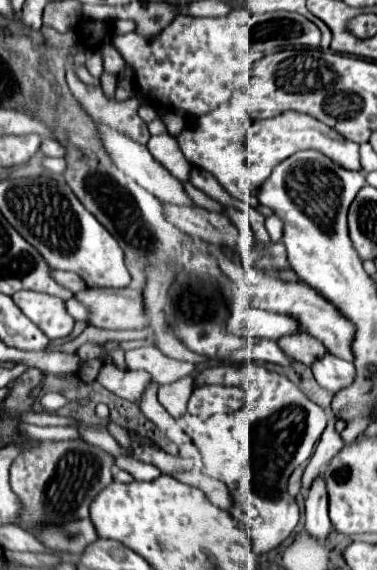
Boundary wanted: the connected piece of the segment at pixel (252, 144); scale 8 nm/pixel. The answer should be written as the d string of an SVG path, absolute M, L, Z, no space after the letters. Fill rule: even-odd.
M236 94L230 102L224 106L218 106L216 110L196 118L192 126L186 126L178 136L178 146L186 160L210 172L222 186L232 194L256 194L262 180L266 180L272 172L272 168L282 162L284 158L292 156L298 150L304 148L314 148L338 162L344 168L350 170L360 170L360 160L358 160L358 144L352 140L346 140L340 132L334 132L334 128L322 124L320 120L314 120L314 116L304 114L304 112L282 112L278 116L266 118L266 120L254 120L250 126L250 114L248 106L242 100L240 94ZM248 128L248 132L246 132ZM242 136L246 136L246 152L242 148ZM228 180L228 182L226 182Z

